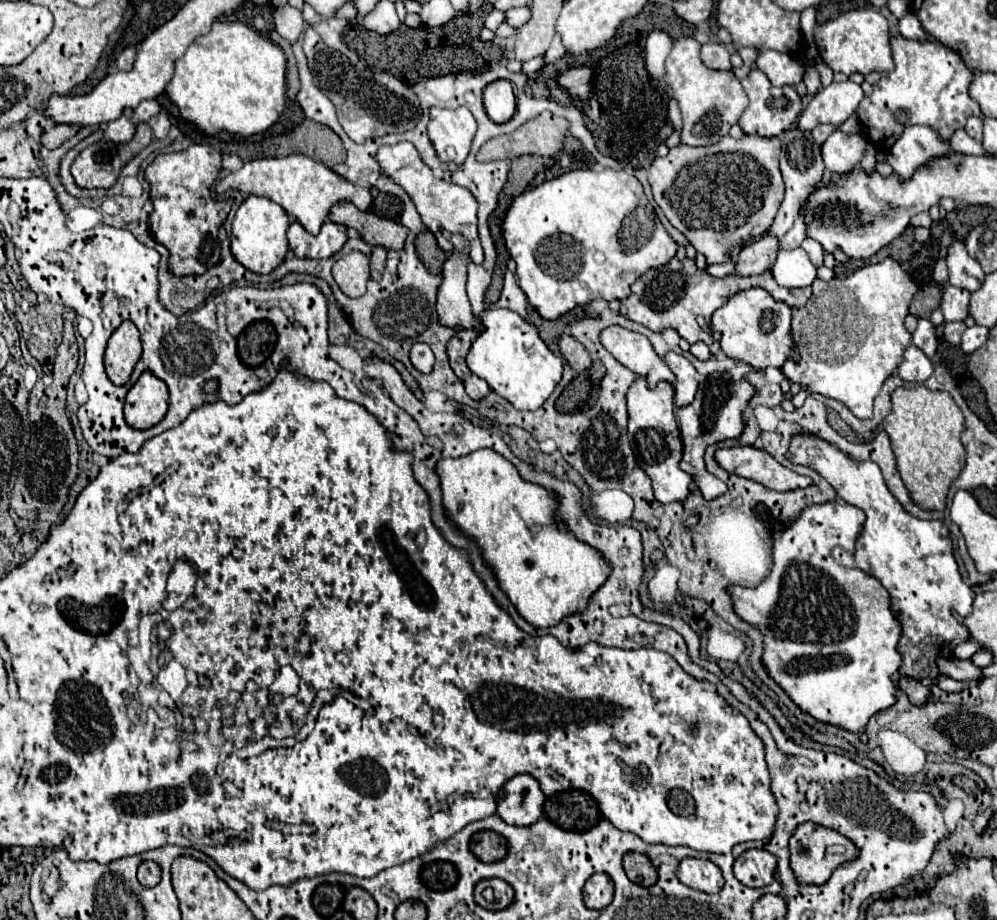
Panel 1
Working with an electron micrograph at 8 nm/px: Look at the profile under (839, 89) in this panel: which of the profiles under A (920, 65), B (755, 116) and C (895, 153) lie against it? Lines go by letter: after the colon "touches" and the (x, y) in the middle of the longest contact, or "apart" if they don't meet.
A: touches (859, 103)
B: touches (799, 114)
C: apart

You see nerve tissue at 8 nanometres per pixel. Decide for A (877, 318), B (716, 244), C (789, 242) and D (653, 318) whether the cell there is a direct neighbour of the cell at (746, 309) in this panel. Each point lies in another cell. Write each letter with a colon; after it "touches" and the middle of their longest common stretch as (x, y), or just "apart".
A: touches (791, 332)
B: apart
C: apart
D: touches (741, 291)

